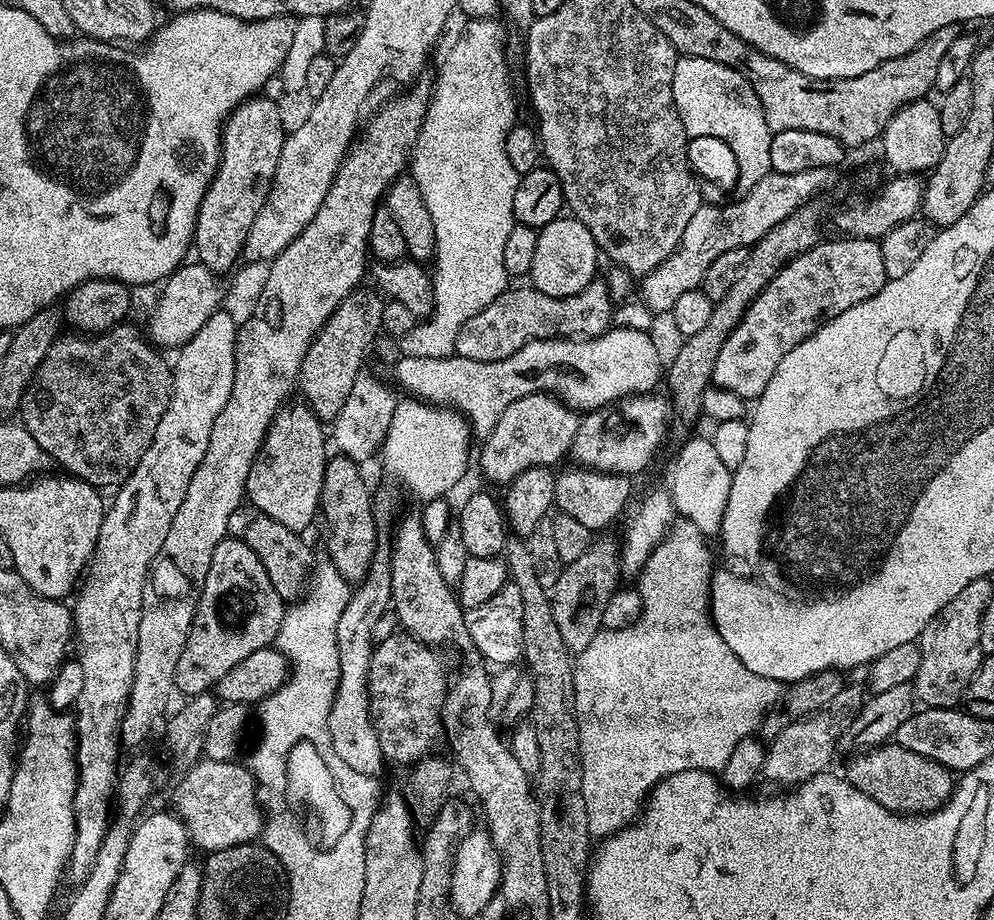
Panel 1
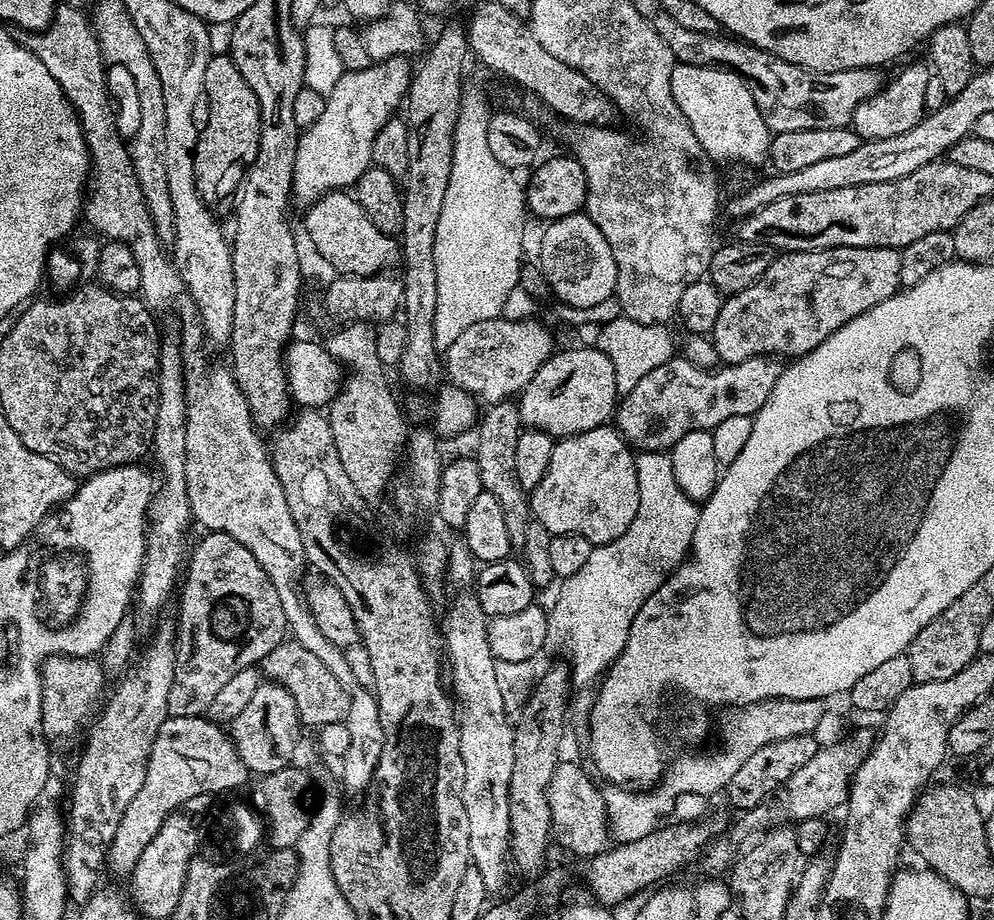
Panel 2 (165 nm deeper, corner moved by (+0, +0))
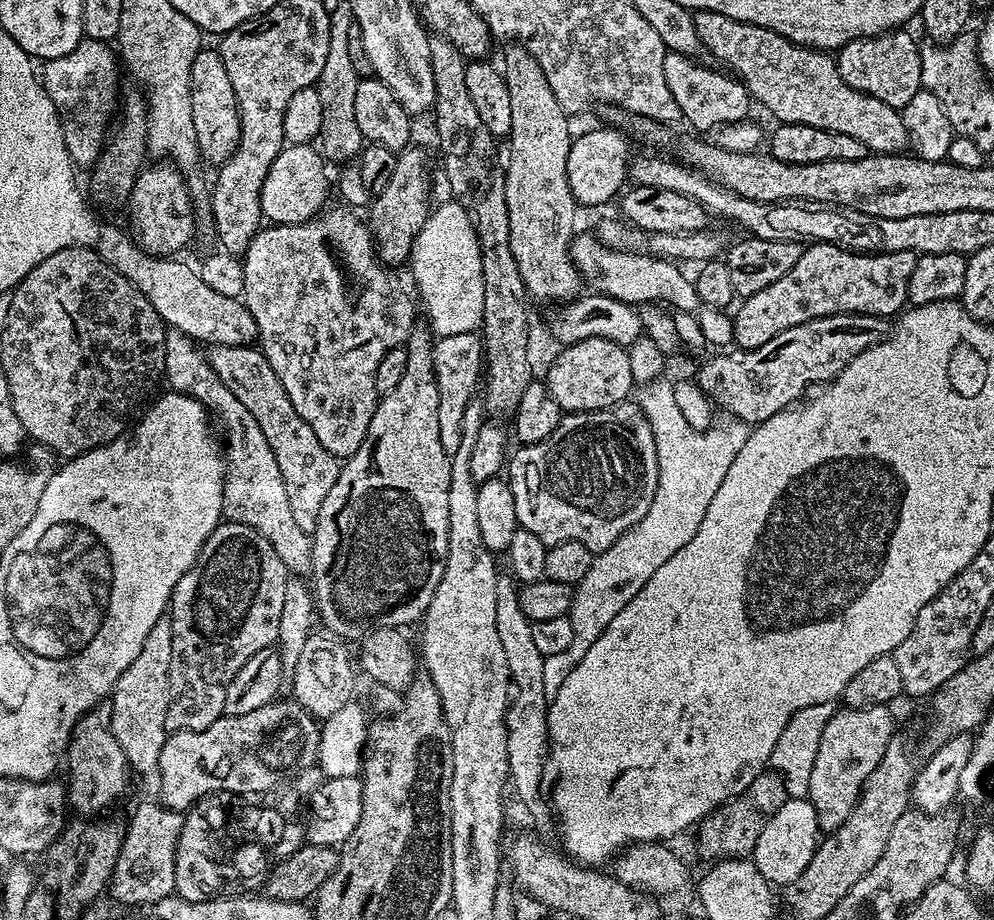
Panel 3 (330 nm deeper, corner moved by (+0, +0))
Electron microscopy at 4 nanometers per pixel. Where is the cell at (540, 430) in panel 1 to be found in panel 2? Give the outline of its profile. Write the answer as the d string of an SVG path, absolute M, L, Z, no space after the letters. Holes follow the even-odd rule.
M595 346L589 348L568 348L565 352L553 351L552 356L530 378L530 382L524 387L518 396L520 410L520 423L524 428L537 428L553 438L563 438L582 434L586 430L603 428L613 419L618 407L618 393L616 379L614 378L614 366L610 358Z

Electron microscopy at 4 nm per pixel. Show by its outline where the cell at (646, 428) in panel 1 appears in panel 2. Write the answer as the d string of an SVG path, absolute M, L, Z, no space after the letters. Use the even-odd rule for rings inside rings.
M673 355L662 366L650 370L619 401L614 427L629 446L640 452L670 450L686 434L707 432L729 417L755 416L766 398L770 398L770 390L774 390L781 371L781 361L771 356L755 356L746 362L709 370L694 366L683 355Z

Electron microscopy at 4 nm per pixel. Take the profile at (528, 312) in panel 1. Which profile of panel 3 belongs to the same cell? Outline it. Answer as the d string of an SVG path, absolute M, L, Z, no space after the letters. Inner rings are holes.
M476 332L442 336L433 343L432 353L434 354L434 374L438 382L438 430L442 434L442 446L451 454L458 450L462 414L466 410L466 406L473 403L475 396L472 395L475 392L477 395L478 383L482 378L482 340Z

